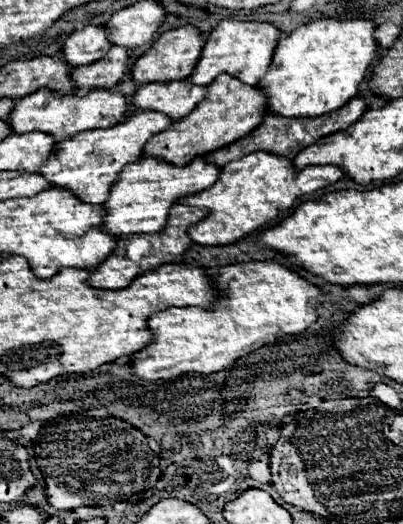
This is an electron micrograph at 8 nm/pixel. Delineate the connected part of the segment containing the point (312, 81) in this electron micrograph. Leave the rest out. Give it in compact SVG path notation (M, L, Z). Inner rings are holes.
M315 20L283 36L269 72L259 88L267 98L267 112L289 118L317 118L345 106L359 90L367 66L375 58L375 24L369 20Z

